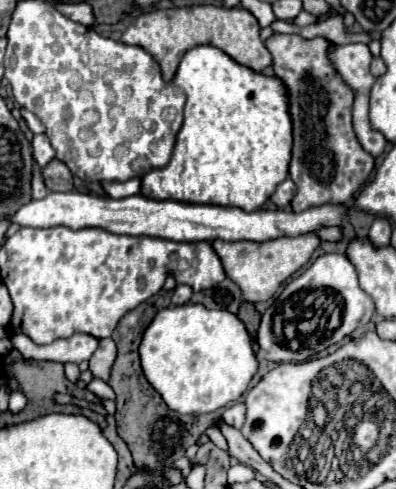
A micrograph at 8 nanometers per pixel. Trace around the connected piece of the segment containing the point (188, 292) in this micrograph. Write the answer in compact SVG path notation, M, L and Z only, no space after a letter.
M178 284L178 286L174 288L174 294L172 294L172 304L174 304L174 306L186 304L186 302L190 300L190 296L192 296L192 288L186 286L186 284Z

